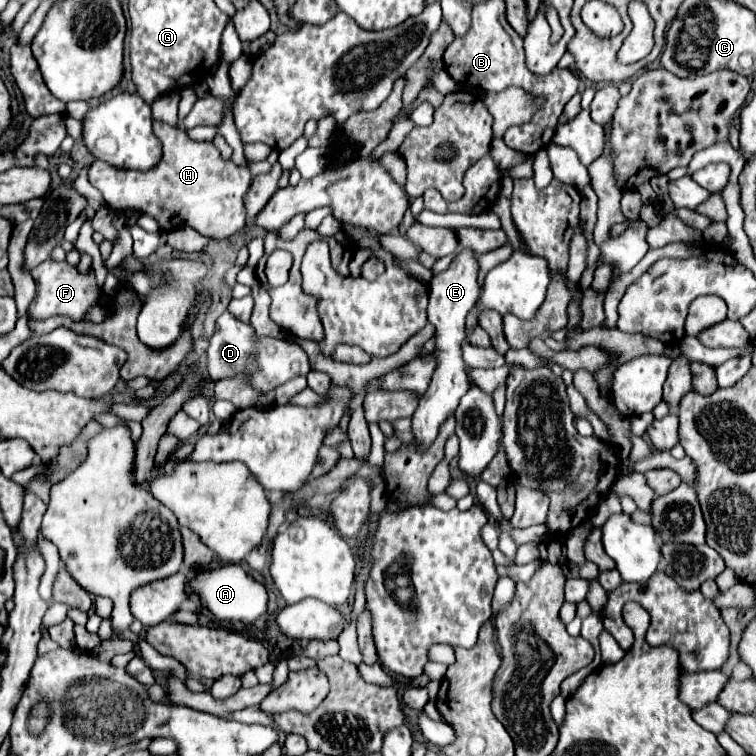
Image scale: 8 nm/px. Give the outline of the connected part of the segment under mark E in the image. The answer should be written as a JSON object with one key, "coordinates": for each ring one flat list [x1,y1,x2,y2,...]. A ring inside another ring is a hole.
{"coordinates":[[457,253,451,267,429,281,429,323,435,325,435,359,437,367,433,371,427,393,419,399,419,407,413,415,413,433,415,441,425,449,435,441,439,433,439,425,457,409,459,397,467,393,471,387,467,377,467,365,461,355,461,345,465,341,465,317,473,309,479,299,479,283,477,283,477,261,473,253]]}

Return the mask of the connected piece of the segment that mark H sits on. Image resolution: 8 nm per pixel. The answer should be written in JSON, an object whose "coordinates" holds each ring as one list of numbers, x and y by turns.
{"coordinates":[[153,121,153,133,163,143,163,157,149,171,125,171,93,161,89,183,103,193,105,201,117,211,133,209,155,217,163,231,189,225,205,237,225,239,243,229,247,223,243,199,252,182,251,171,223,159,213,143,189,139,185,129]]}

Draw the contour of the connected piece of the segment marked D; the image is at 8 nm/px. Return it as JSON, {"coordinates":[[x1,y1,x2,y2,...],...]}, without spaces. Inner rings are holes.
{"coordinates":[[225,311,219,319,217,319,217,327,213,337,209,339,209,349,207,349,207,373,213,381,225,379,225,377,233,377,233,375,243,375,245,371,249,371,251,367,257,367,255,371,249,373,249,385,259,391,271,391,287,381,291,381,293,377,299,375,307,375,311,371,309,367,309,359,307,353,285,339,273,339,273,337,257,337,253,327,249,323,241,323,239,319,231,317,229,311]]}

